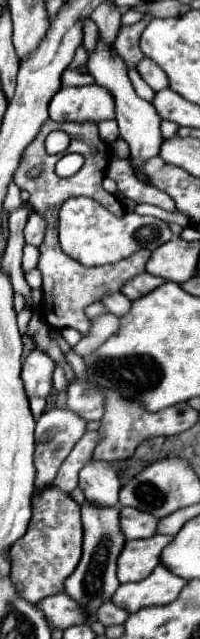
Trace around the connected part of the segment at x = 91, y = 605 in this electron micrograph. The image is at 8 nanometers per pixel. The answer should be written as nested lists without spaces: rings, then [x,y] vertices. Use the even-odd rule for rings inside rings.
[[[88,500],[82,504],[82,524],[84,524],[84,554],[74,570],[74,574],[66,580],[66,594],[78,600],[90,614],[90,622],[96,620],[96,612],[100,604],[116,592],[120,586],[116,578],[116,562],[118,552],[122,552],[122,544],[126,544],[126,536],[122,536],[122,530],[118,528],[118,508],[102,508],[96,504],[90,504]]]

